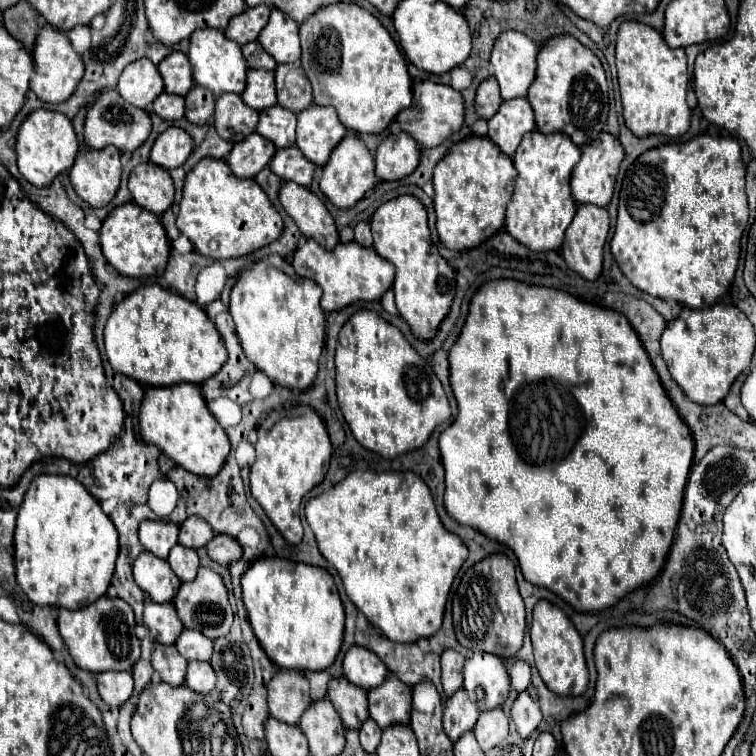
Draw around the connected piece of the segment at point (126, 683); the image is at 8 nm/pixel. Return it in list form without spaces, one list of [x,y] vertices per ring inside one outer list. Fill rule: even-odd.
[[[115,671],[115,673],[99,673],[97,675],[97,689],[101,699],[111,707],[121,707],[133,691],[133,677],[129,671]]]

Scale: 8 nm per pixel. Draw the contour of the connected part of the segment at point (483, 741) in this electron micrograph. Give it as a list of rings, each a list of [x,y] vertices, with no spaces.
[[[501,707],[491,709],[491,711],[483,711],[479,715],[475,729],[473,729],[483,751],[497,747],[507,737],[507,731],[509,731],[509,721],[507,721],[507,715],[503,713]]]

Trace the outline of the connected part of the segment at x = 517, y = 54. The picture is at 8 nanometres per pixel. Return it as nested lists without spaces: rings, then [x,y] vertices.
[[[505,31],[491,51],[491,75],[501,87],[503,99],[525,97],[535,77],[539,47],[519,31]]]

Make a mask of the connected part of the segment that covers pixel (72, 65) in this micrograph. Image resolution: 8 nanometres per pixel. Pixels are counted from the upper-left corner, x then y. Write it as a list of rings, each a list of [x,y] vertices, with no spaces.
[[[41,27],[39,29],[37,41],[33,47],[33,65],[35,65],[35,73],[29,81],[29,87],[35,91],[35,95],[41,101],[47,101],[47,103],[65,101],[83,77],[83,61],[81,61],[79,53],[71,47],[67,33],[55,29],[55,27]]]

